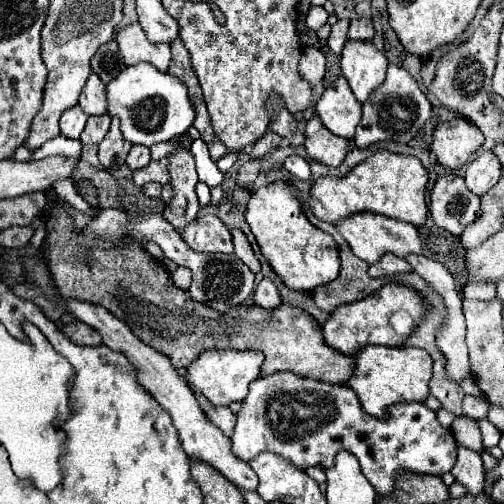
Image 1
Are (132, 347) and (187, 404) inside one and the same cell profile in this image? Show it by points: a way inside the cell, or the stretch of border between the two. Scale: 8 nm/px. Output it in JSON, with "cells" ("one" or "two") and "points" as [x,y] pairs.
{"cells":"one","points":[[161,377]]}

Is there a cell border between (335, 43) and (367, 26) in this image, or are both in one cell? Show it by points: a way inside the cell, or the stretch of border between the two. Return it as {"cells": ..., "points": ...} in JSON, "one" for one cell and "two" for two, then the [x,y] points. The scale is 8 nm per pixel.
{"cells":"two","points":[[348,40],[347,33],[350,27],[350,20]]}

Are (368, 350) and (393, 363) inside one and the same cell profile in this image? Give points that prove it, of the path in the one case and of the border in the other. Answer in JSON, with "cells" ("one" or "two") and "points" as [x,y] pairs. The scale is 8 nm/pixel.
{"cells":"one","points":[[381,359]]}

